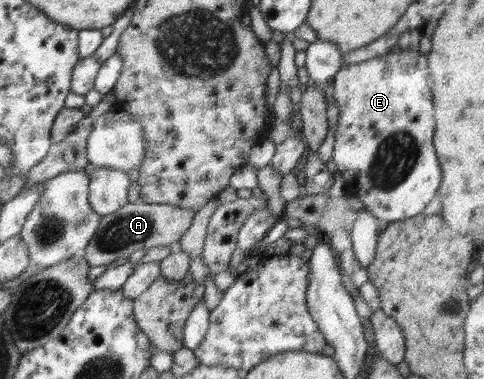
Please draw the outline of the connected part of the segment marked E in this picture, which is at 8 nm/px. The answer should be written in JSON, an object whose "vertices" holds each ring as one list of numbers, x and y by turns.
{"vertices":[[417,51,389,52,382,57,375,57,368,59,368,61,355,64,346,64,333,77,334,94,336,105,338,106,337,128,335,129,335,143,332,153,332,161,336,164,336,170,339,171,346,181,347,195,360,199,368,210,376,219,378,219,379,229,384,231,391,222,398,222,400,220,415,217,428,205,440,186,440,179,442,179,442,171,438,165,438,157,432,145,432,135,434,135,434,119,432,119,432,111,434,111,433,97,431,88,428,85,429,79,428,60,426,54,420,54]]}

